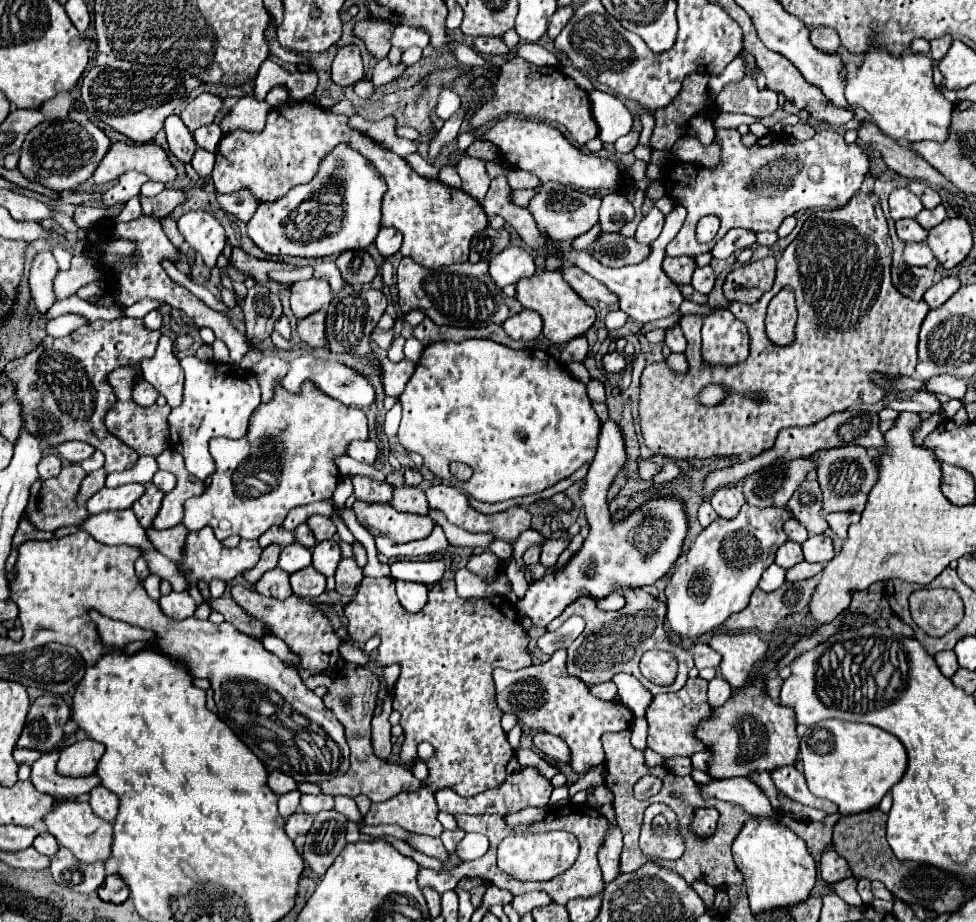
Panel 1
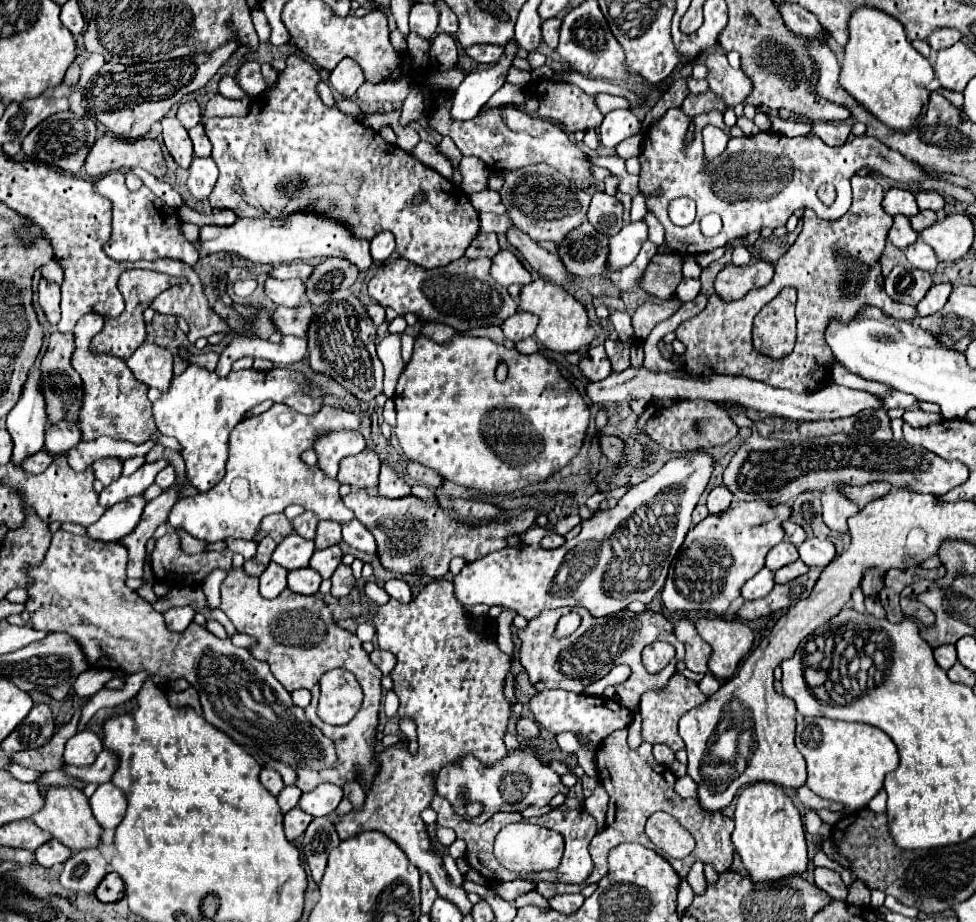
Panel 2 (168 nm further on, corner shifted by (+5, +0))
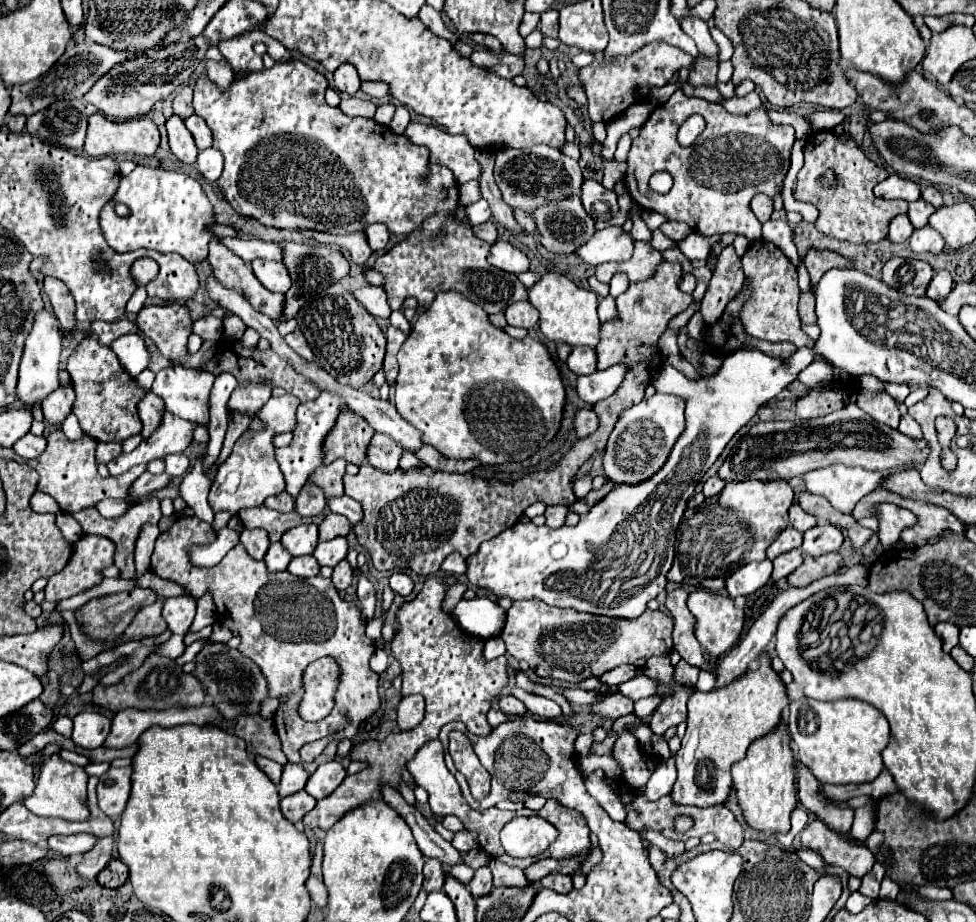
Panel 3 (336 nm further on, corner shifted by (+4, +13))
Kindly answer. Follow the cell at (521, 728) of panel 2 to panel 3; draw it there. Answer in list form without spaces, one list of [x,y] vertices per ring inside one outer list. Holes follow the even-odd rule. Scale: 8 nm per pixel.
[[[510,694],[500,696],[500,698],[498,698],[498,706],[500,706],[500,710],[502,710],[504,714],[508,714],[508,716],[522,716],[522,714],[526,712],[524,704],[522,704],[518,698],[510,696]]]

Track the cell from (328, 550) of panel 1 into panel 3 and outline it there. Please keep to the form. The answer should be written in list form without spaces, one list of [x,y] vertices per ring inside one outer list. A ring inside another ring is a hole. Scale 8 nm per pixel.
[[[334,538],[334,540],[326,540],[326,542],[318,542],[316,550],[314,550],[314,558],[318,560],[320,566],[330,566],[334,568],[338,562],[342,562],[348,554],[348,542],[346,538]]]

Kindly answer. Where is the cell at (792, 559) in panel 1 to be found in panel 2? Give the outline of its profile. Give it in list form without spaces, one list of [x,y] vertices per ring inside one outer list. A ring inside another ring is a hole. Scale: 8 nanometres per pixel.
[[[781,541],[779,545],[775,545],[769,553],[767,553],[767,563],[765,567],[771,569],[771,571],[777,571],[781,569],[783,565],[789,565],[793,561],[797,561],[799,555],[797,555],[797,547],[789,541]]]

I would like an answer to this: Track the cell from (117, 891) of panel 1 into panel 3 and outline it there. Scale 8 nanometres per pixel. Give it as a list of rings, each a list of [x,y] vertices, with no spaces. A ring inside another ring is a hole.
[[[112,860],[100,874],[98,874],[98,882],[106,888],[118,888],[126,882],[128,878],[128,868],[122,860]]]

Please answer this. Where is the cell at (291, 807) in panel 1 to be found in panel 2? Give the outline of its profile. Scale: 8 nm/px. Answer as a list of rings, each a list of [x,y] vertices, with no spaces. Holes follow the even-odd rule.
[[[291,785],[291,787],[285,787],[285,789],[279,793],[279,797],[277,797],[281,813],[287,813],[287,811],[291,811],[291,809],[297,805],[297,801],[299,801],[299,797],[301,797],[301,795],[303,795],[303,793],[299,791],[299,787],[295,787],[295,785]]]

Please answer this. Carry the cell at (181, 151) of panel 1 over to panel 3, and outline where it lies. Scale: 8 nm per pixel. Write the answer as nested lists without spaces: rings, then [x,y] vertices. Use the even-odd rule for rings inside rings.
[[[172,116],[166,122],[166,130],[168,130],[168,140],[170,140],[172,154],[178,160],[182,160],[184,164],[194,164],[196,156],[198,156],[198,150],[196,150],[196,144],[192,142],[192,134],[184,126],[184,120]]]

